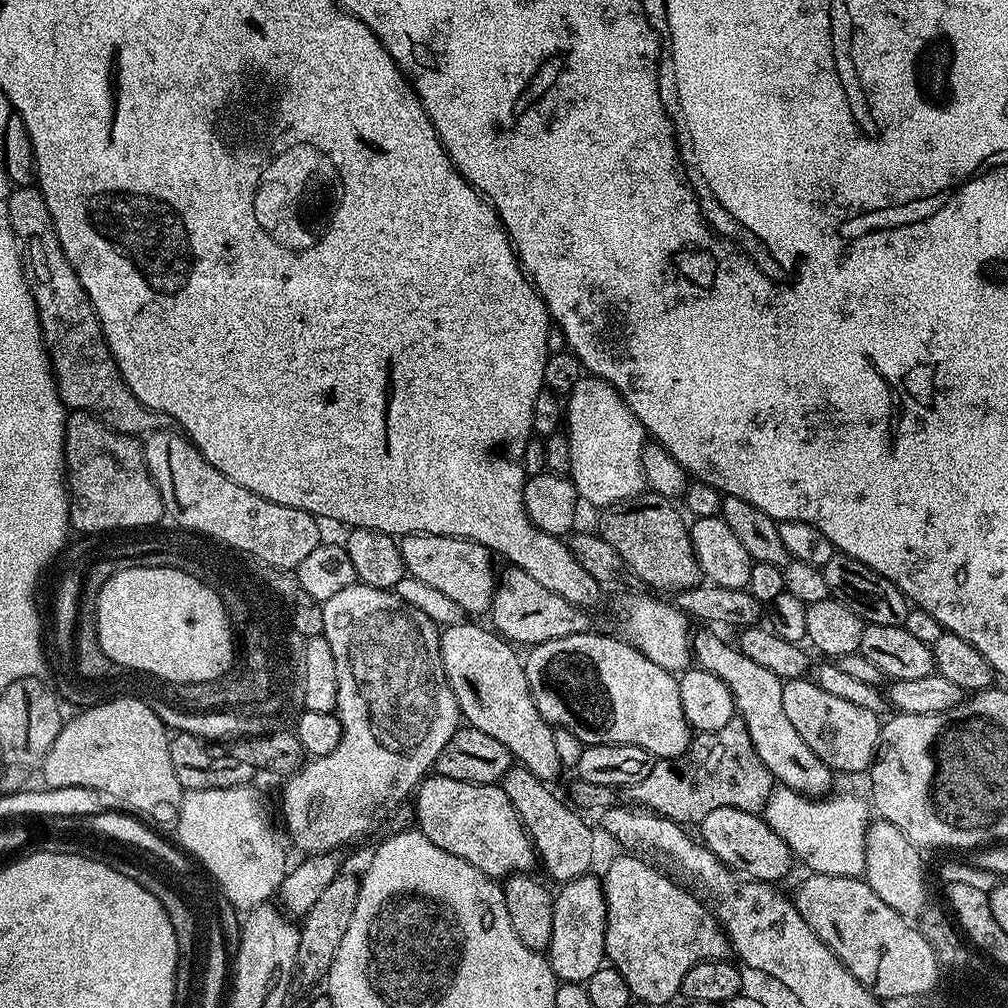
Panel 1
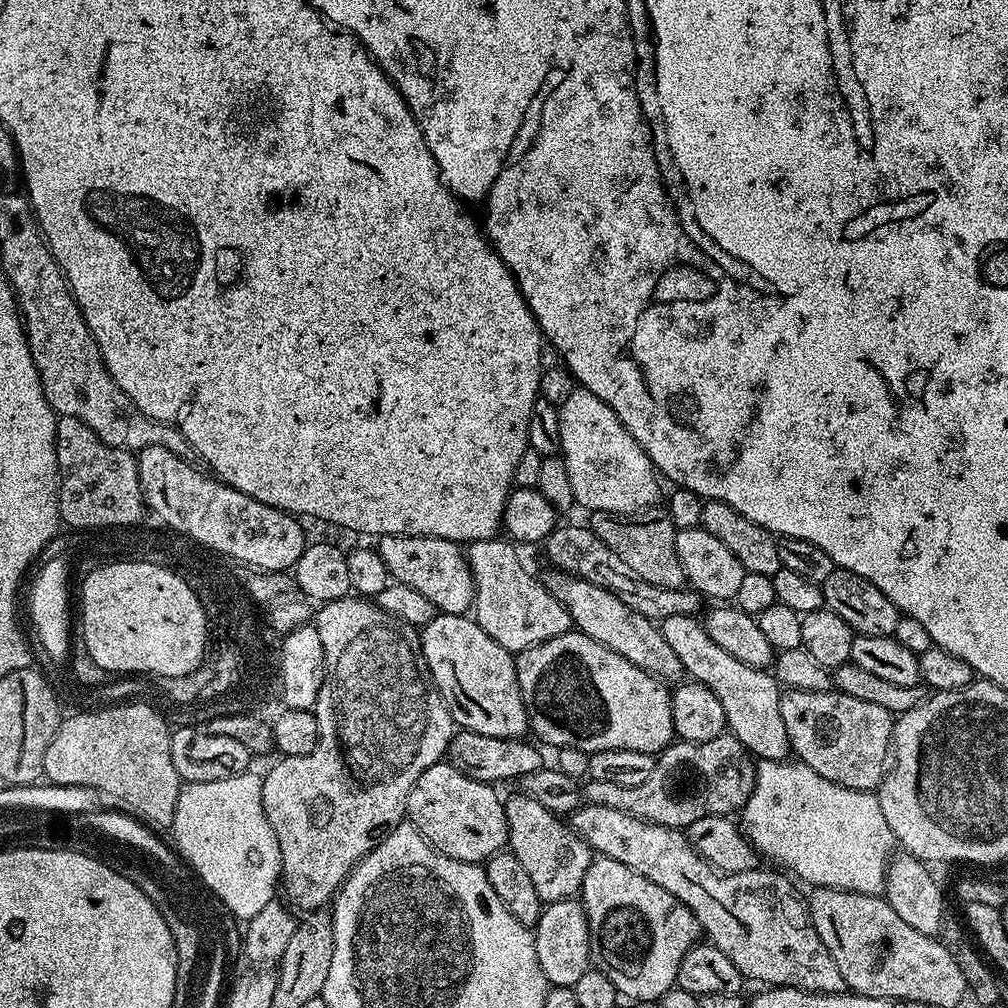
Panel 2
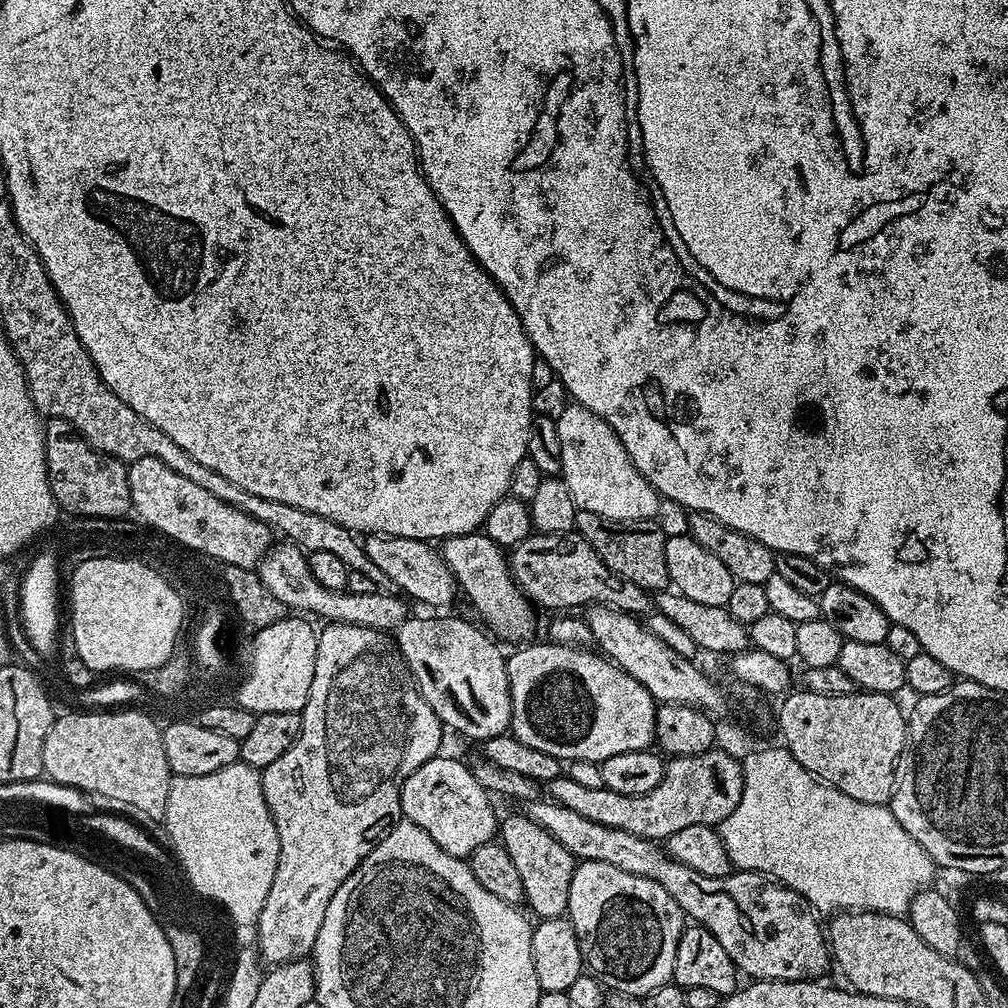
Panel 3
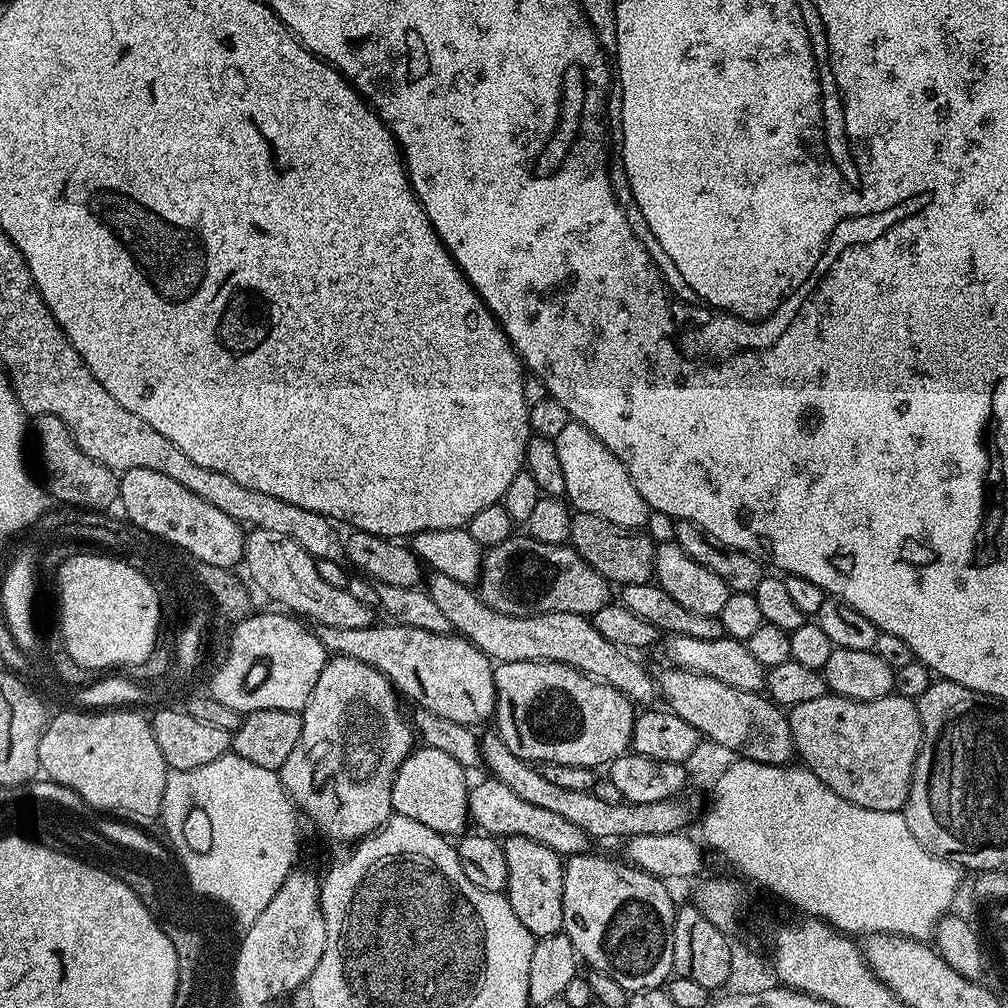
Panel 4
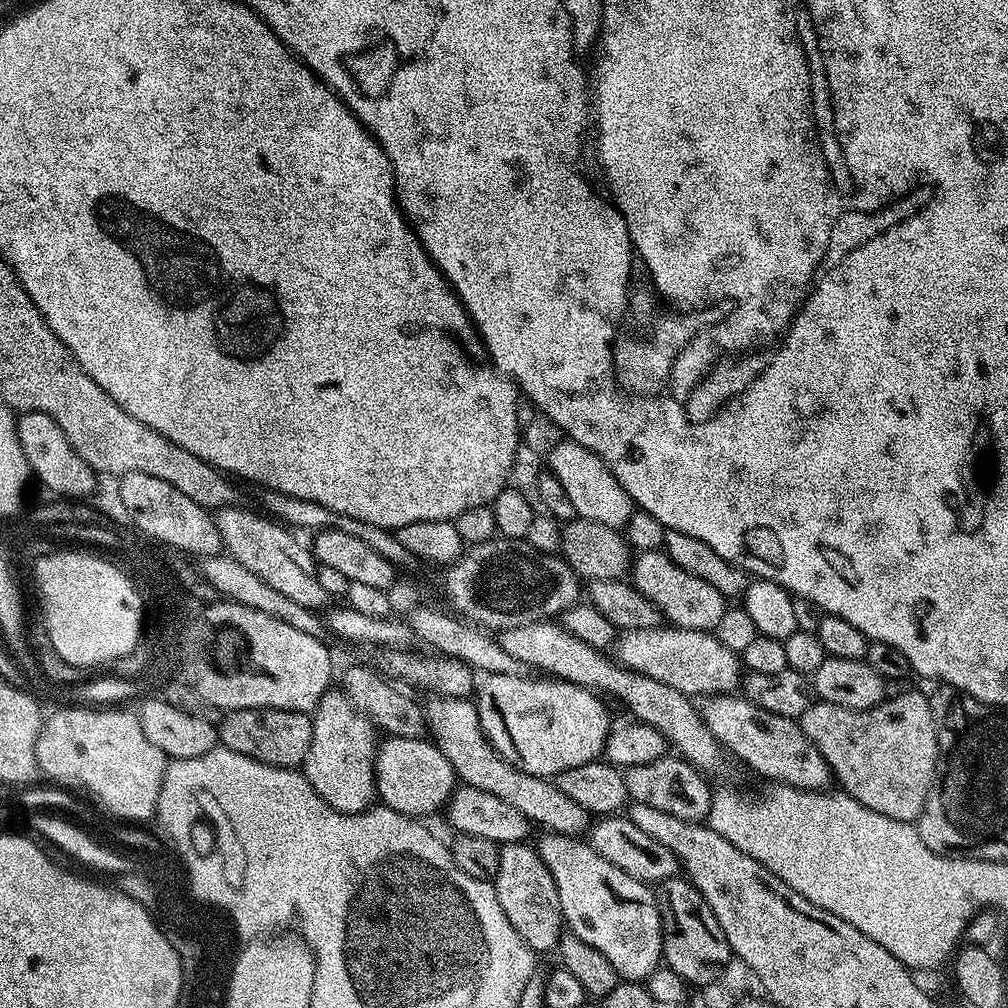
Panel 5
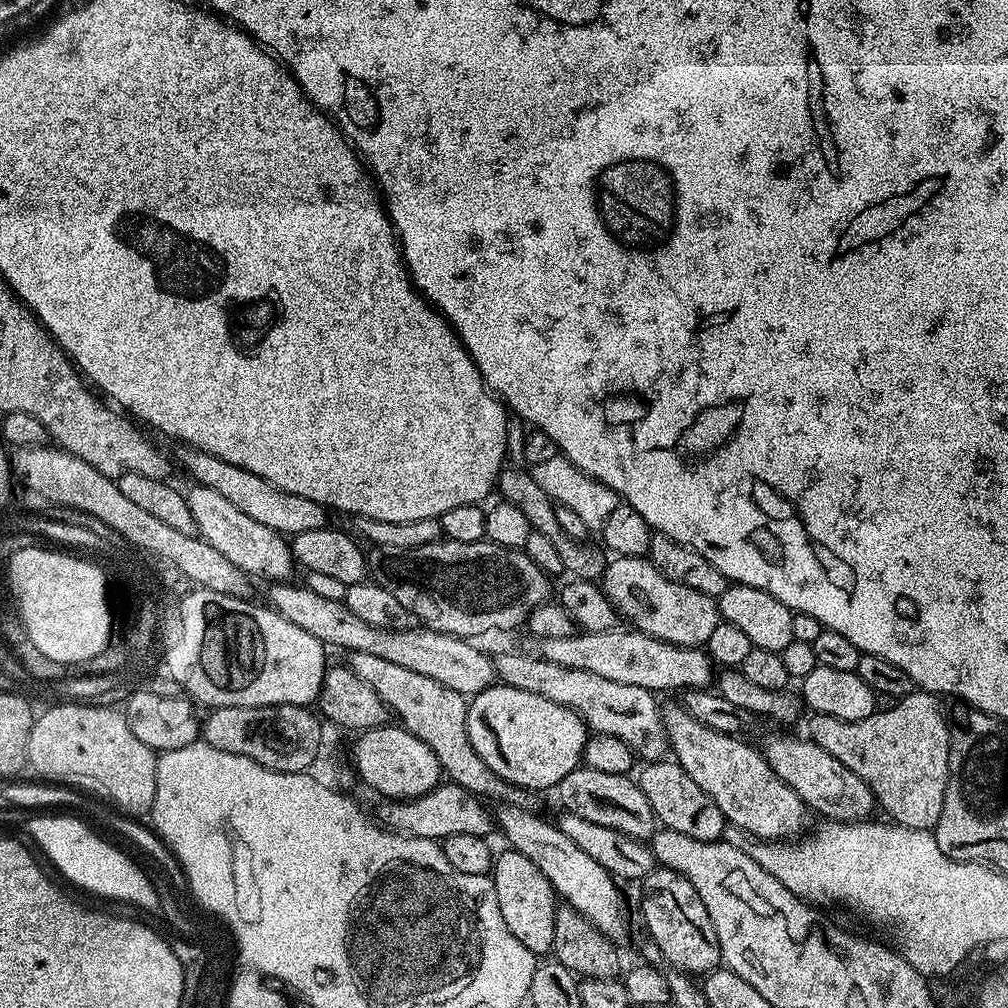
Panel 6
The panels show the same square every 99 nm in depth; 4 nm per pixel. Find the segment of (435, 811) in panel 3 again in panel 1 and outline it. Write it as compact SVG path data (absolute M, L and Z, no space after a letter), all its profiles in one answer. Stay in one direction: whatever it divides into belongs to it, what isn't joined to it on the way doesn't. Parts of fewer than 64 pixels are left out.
M432 774L420 781L414 793L415 800L414 820L418 825L418 831L430 838L434 846L442 846L446 854L454 854L470 862L470 866L493 878L506 878L513 872L533 871L532 864L534 868L538 860L536 849L532 847L532 839L524 831L523 822L518 818L510 798L506 798L500 784L471 784Z

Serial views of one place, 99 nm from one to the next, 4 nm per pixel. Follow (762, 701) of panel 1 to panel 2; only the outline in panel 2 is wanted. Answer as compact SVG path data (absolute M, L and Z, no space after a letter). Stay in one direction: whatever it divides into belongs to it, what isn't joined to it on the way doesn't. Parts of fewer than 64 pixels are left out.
M674 614L659 621L658 627L670 650L678 654L678 662L682 662L685 673L695 683L705 684L718 694L718 702L722 702L722 710L726 710L727 731L742 742L746 751L751 752L757 761L789 759L788 735L780 709L782 688L775 675L763 668L746 666L746 662L738 662L738 658L726 654L726 650L710 640L696 616Z

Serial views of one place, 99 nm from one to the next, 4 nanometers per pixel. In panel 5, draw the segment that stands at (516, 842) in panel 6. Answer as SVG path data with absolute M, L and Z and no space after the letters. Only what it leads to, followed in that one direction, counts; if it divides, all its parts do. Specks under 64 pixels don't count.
M545 831L544 837L540 841L535 841L534 847L540 853L542 862L546 862L546 866L550 870L550 874L554 878L554 886L558 886L558 902L560 903L560 913L564 915L564 923L567 931L573 936L582 938L582 942L586 942L586 946L594 946L594 950L598 950L598 954L602 954L606 958L606 962L610 962L610 966L614 966L617 977L624 980L635 980L637 982L647 981L648 976L655 968L661 967L662 957L664 954L664 927L660 921L660 906L658 896L649 885L643 884L638 878L630 878L630 874L626 874L626 870L618 870L618 866L614 866L610 862L606 862L606 858L602 858L592 849L591 844L583 839L575 836L559 836L557 832Z

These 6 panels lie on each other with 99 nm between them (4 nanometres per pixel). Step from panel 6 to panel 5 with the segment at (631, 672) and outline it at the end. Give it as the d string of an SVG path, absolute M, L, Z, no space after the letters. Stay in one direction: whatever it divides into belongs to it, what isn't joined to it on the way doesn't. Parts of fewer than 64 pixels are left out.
M661 626L650 630L630 630L615 641L614 658L632 672L646 674L657 682L666 682L682 690L689 698L707 698L732 694L742 684L742 660L734 650L726 650L712 632L699 632Z

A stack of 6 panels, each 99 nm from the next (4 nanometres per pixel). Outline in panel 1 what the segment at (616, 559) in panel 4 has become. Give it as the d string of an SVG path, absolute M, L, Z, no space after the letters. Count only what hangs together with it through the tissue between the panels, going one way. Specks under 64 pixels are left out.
M641 494L611 504L600 513L599 535L614 546L635 579L637 576L652 587L649 589L660 594L685 592L702 580L696 555L692 552L689 525L679 511L676 513L672 509L672 504L667 496Z

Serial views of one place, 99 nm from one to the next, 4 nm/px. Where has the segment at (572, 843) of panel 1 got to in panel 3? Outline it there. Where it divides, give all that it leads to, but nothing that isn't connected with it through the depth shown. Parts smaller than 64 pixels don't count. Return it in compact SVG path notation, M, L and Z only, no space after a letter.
M523 811L499 821L498 840L503 844L506 854L510 854L510 859L522 877L524 904L532 907L531 915L536 915L540 920L564 916L570 898L570 878L574 878L578 863L570 850L566 850L566 846L562 846L554 834L542 830L542 826L538 826L538 822L534 822Z

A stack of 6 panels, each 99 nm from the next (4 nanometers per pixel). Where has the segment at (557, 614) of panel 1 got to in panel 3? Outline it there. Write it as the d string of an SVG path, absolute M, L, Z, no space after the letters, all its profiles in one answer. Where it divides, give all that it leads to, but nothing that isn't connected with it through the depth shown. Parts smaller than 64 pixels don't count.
M480 530L461 536L450 536L439 545L439 549L446 566L454 574L462 596L472 603L473 610L485 620L483 623L493 637L501 641L520 640L516 642L528 642L535 637L532 635L536 632L537 609L516 585L505 549Z

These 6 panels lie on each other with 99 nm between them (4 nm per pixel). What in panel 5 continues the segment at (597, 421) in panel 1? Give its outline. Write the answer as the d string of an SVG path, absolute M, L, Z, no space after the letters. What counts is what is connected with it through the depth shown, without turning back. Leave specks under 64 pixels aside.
M563 439L558 446L548 453L547 467L565 489L571 503L574 505L579 519L602 522L603 525L620 530L630 514L636 510L626 490L613 476L604 462L590 450L586 450L580 443L570 439Z

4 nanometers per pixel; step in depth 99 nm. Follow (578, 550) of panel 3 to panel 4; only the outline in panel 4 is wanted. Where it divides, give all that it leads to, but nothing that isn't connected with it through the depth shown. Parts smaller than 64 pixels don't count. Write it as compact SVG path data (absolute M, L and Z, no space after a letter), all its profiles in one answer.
M514 534L506 538L506 542L498 542L498 546L484 552L484 561L480 563L480 579L478 591L480 600L490 606L490 610L498 610L498 614L511 616L537 616L547 612L569 612L591 618L595 612L602 610L604 604L613 599L614 592L610 581L594 566L590 566L568 544L551 544L538 542L527 534Z

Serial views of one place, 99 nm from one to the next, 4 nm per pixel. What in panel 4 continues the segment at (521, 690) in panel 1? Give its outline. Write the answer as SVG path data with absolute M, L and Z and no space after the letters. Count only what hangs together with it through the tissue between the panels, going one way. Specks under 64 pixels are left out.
M384 622L384 625L363 628L362 630L338 630L337 628L315 629L315 634L322 642L324 651L332 656L354 658L358 662L366 662L377 668L396 689L401 697L413 700L413 705L429 708L442 718L450 718L450 722L477 726L483 720L491 721L496 711L496 687L494 686L494 664L487 654L478 650L463 636L418 630L414 626L406 626L395 622Z

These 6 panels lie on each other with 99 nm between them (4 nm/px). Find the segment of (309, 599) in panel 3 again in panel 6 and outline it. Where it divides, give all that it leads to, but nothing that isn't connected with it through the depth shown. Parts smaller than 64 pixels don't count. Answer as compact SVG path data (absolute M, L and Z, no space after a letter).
M192 486L192 489L187 489L186 495L200 539L214 546L214 550L221 552L229 562L234 562L234 566L253 578L261 576L264 582L284 582L291 577L288 575L294 569L294 561L290 544L280 533L242 514L242 510L237 510L227 498L222 498L218 490Z

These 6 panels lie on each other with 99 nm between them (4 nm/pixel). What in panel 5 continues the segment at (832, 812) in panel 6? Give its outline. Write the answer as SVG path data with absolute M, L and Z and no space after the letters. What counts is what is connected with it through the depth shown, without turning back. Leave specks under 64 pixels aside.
M740 694L710 696L703 704L704 725L710 734L714 734L717 742L731 755L733 752L746 767L765 776L765 781L811 792L827 789L833 783L834 777L826 758L818 754L818 746L806 738L796 720L782 718L782 714L770 714L770 710L754 706L754 702L745 700Z

